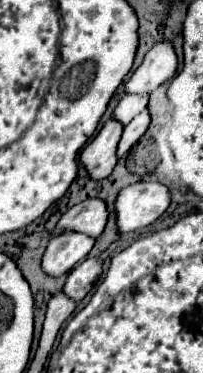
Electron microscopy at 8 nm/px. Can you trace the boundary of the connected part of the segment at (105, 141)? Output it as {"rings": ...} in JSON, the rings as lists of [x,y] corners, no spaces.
{"rings":[[[109,119],[101,131],[97,133],[97,137],[81,151],[81,163],[87,171],[87,175],[93,181],[101,181],[105,177],[111,175],[113,167],[117,165],[117,143],[121,139],[123,133],[123,125],[115,119]]]}

